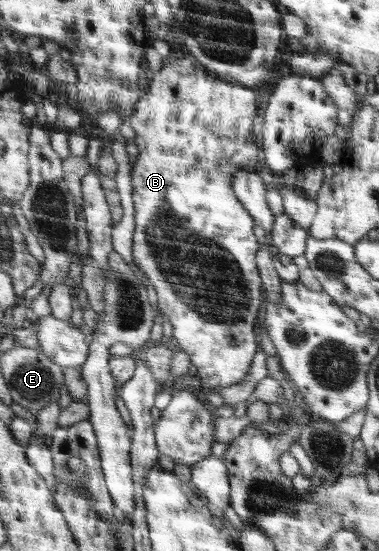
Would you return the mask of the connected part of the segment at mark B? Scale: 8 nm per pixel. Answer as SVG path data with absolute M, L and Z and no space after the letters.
M165 56L163 66L154 75L151 76L151 85L149 93L141 97L139 105L136 107L136 114L128 118L129 125L135 131L135 141L138 149L138 156L132 165L131 185L133 188L132 200L134 203L135 231L133 231L132 255L134 263L138 265L151 281L157 292L157 303L160 307L160 313L164 319L167 319L173 327L173 341L177 350L183 350L188 353L190 362L197 369L195 377L203 381L203 385L215 389L215 387L229 387L235 383L241 383L249 371L249 365L258 351L258 339L255 337L255 319L257 311L261 307L261 279L257 273L256 253L259 249L259 243L253 235L255 220L252 214L244 207L244 204L237 199L235 189L232 187L232 179L236 171L244 169L245 171L255 172L259 155L259 149L253 136L253 119L258 113L255 104L255 91L253 88L247 88L239 85L231 85L227 81L221 81L207 75L203 69L199 69L199 63L193 59L171 59Z

